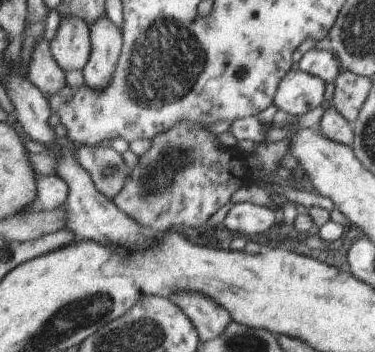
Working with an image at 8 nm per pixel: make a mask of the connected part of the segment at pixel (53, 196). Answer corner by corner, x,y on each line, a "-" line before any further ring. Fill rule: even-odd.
36,175
38,194
32,200
28,208
22,214
33,214
34,212
47,212
63,205
67,198
67,185
60,176

